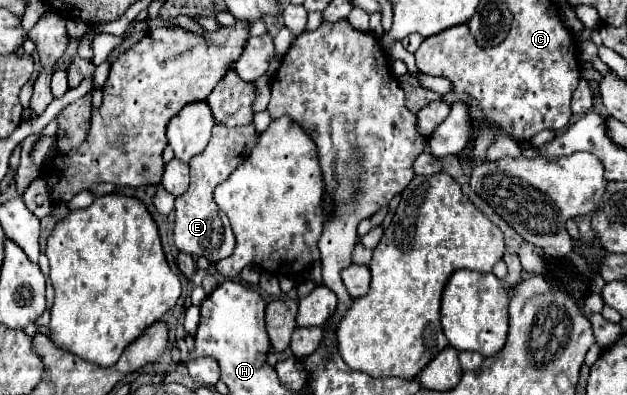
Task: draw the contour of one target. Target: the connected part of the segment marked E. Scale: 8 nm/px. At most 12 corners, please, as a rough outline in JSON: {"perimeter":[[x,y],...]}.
{"perimeter":[[254,125],[212,129],[176,199],[174,245],[220,261],[234,249],[214,203],[256,147]]}

